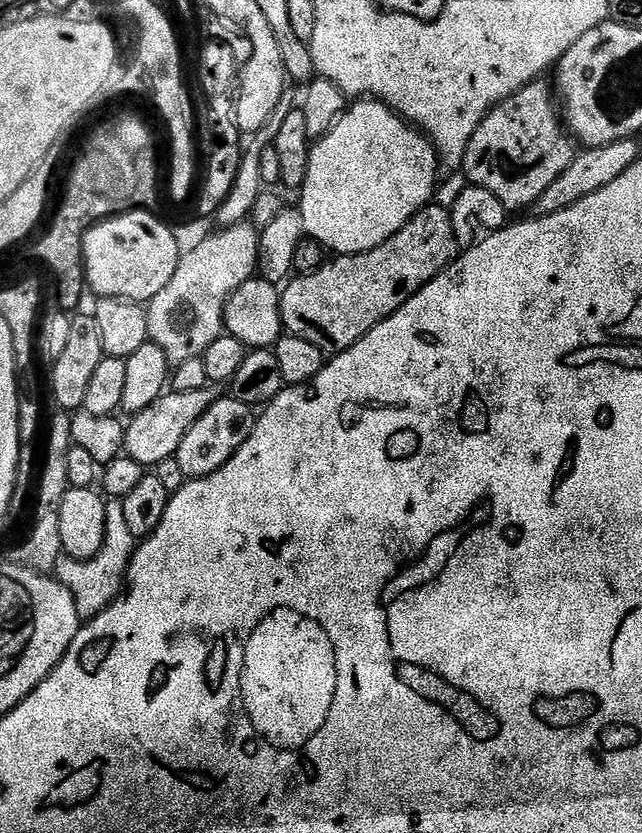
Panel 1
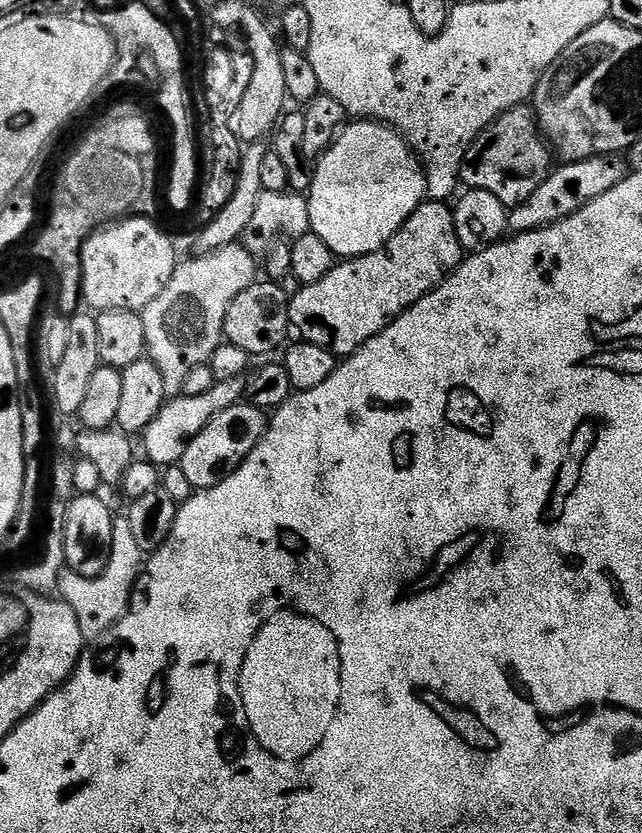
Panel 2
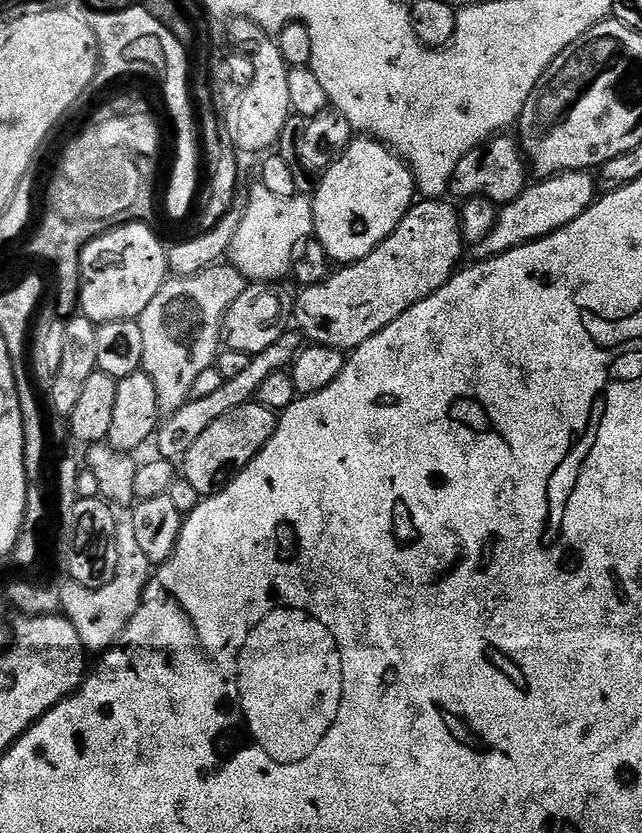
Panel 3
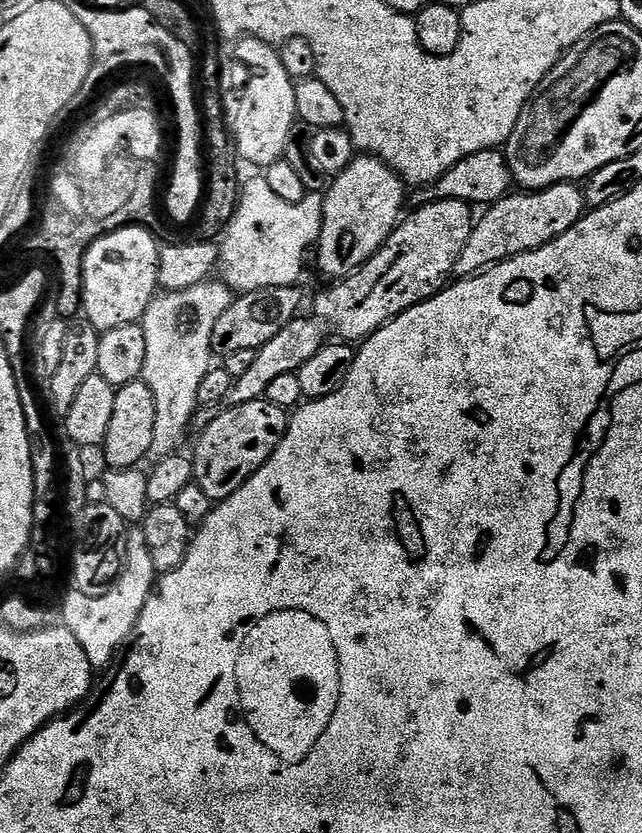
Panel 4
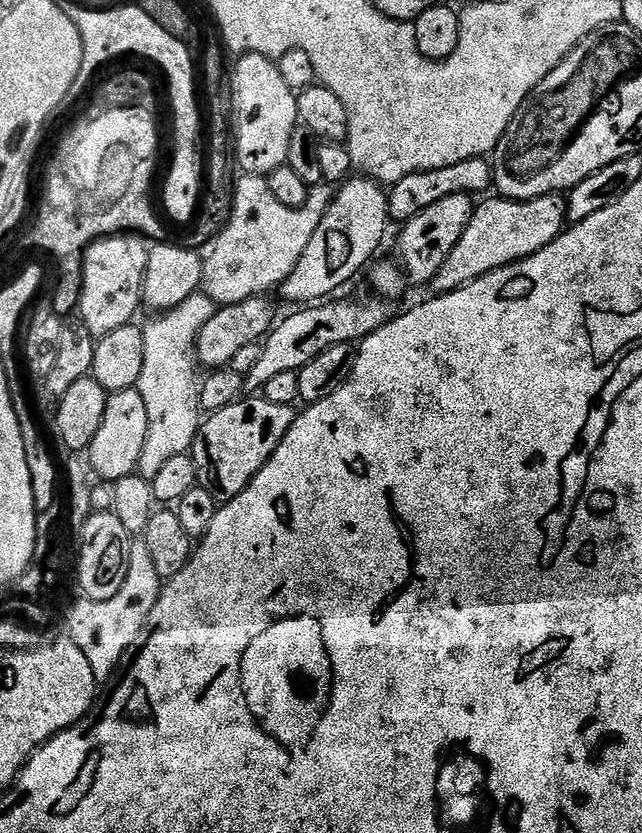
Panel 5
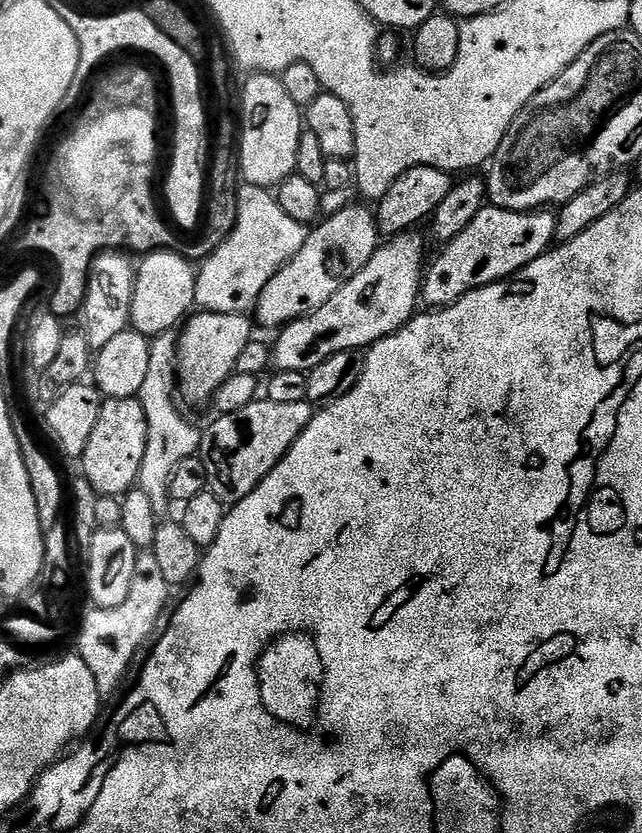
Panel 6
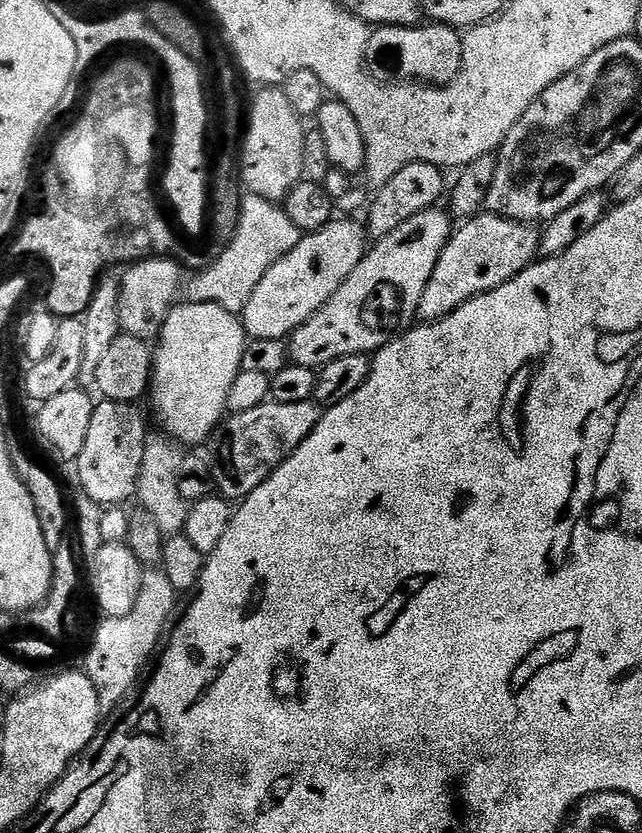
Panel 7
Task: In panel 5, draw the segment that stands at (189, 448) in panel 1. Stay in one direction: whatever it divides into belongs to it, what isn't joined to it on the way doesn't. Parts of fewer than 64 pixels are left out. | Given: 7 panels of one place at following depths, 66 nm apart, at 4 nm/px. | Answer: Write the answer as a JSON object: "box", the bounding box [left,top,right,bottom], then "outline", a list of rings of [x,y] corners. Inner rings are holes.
{"box":[190,398,297,502],"outline":[[[241,398],[226,406],[226,410],[211,413],[201,423],[200,434],[190,453],[196,459],[202,487],[210,490],[218,502],[227,502],[242,494],[270,462],[294,426],[297,415],[295,407],[278,406],[263,398]]]}

